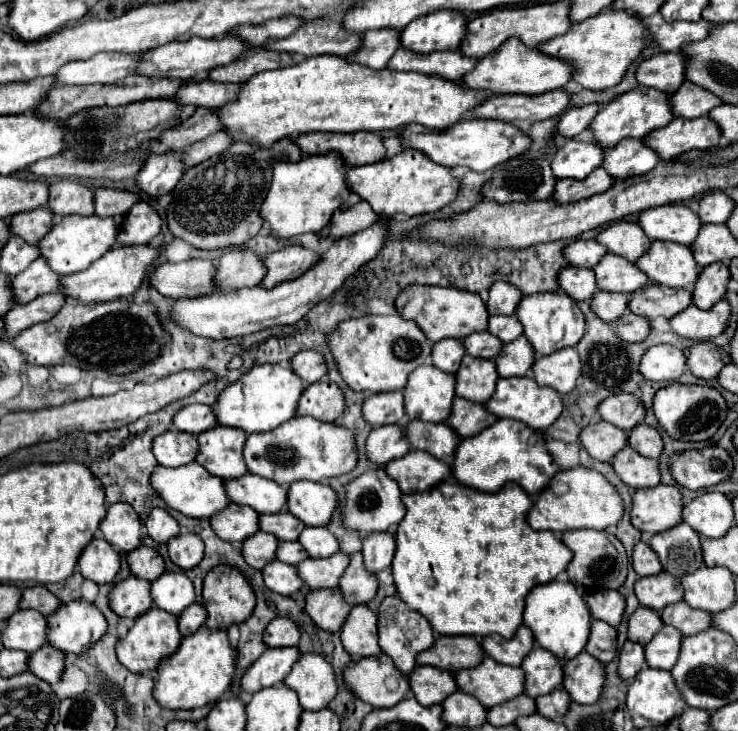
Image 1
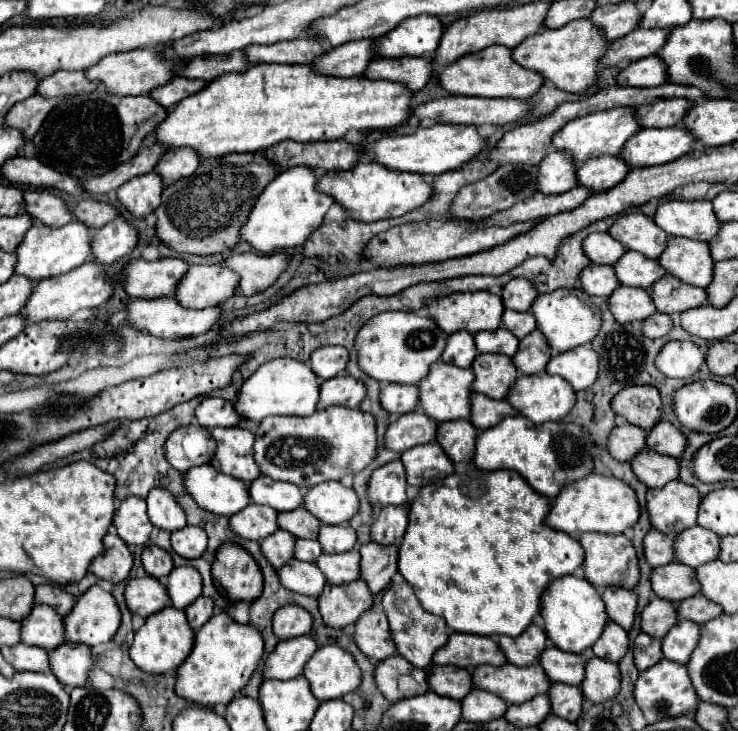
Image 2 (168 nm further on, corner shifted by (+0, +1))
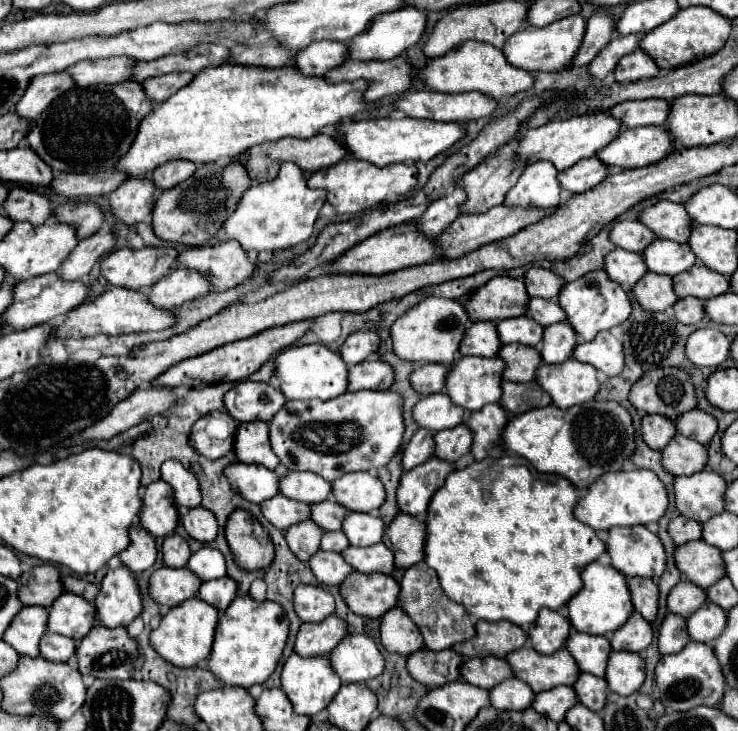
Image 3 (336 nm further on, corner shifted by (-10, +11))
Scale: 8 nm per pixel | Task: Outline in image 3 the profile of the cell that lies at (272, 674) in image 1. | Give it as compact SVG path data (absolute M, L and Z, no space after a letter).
M334 614L316 624L302 624L294 642L294 652L302 658L326 656L346 636L346 624Z

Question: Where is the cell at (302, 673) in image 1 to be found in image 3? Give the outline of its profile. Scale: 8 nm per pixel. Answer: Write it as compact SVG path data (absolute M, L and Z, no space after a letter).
M348 634L328 654L328 660L342 684L366 682L384 670L384 658L378 652L374 640L366 634Z

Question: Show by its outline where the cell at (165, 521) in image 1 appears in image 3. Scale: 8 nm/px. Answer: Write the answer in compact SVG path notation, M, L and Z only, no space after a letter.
M168 460L162 464L162 480L172 486L174 504L186 506L186 508L200 506L202 496L200 496L198 480L178 460Z

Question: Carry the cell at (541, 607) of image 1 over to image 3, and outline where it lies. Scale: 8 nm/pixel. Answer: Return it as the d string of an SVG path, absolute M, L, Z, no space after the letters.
M590 562L582 570L582 588L576 596L570 598L568 606L568 620L578 632L586 634L610 634L624 624L632 612L630 592L626 588L626 578L610 566L602 566L598 562Z

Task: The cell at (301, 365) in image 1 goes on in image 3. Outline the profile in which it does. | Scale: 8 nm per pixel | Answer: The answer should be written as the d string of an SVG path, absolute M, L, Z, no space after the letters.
M370 330L354 332L346 338L346 342L342 344L342 348L338 352L348 366L354 366L354 364L364 362L370 354L374 354L378 348L378 342L380 342L380 338L376 332L370 332Z

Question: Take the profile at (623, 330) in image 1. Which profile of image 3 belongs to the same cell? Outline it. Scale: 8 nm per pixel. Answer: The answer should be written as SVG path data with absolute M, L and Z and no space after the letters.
M680 298L674 306L674 318L680 324L696 324L704 318L704 302L698 298Z

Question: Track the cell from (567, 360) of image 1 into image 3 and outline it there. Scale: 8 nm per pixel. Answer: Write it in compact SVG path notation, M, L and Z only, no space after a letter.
M610 332L596 334L590 342L576 344L572 358L578 362L592 364L596 370L604 372L606 376L616 376L624 366L622 342L616 340Z

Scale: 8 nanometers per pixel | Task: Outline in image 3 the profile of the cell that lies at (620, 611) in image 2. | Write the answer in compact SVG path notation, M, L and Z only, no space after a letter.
M628 578L628 588L632 596L634 610L644 616L644 620L652 622L656 618L656 602L658 602L658 586L652 578Z

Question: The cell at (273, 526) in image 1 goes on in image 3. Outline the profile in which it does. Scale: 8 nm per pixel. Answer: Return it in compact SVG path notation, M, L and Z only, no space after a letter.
M324 500L310 506L310 520L316 522L322 530L340 530L346 514L348 510L334 500Z

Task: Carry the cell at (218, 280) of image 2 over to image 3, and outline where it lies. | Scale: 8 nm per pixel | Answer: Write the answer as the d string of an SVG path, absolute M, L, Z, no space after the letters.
M176 268L172 270L172 276L164 276L158 284L152 286L150 300L158 308L182 308L196 298L206 296L212 290L212 284L208 284L208 278L200 272L188 272L188 268Z

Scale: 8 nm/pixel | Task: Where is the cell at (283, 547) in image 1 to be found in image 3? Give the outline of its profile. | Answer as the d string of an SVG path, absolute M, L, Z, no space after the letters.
M324 532L320 540L320 550L332 550L332 552L342 552L348 546L348 538L344 532Z

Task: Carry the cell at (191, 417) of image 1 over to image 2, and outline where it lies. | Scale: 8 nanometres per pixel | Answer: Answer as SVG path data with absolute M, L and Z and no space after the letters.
M204 398L202 404L196 410L196 420L206 426L206 428L216 428L216 426L240 426L244 420L238 416L234 402L224 400L224 398Z

